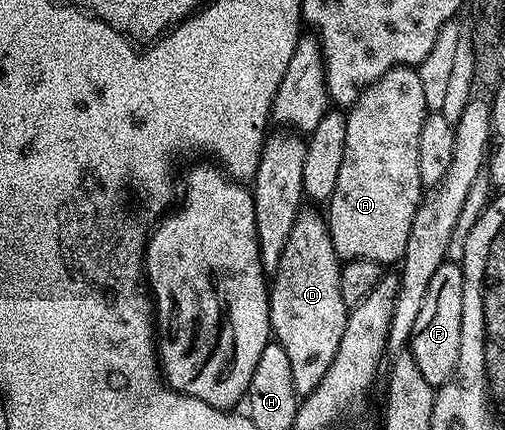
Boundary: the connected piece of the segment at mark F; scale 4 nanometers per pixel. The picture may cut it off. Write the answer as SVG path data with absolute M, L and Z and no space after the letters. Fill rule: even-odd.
M444 262L437 266L437 271L429 281L429 288L425 290L425 303L421 306L421 314L417 314L409 341L409 350L425 382L432 386L444 384L455 372L457 358L461 354L461 302L465 302L463 266Z

